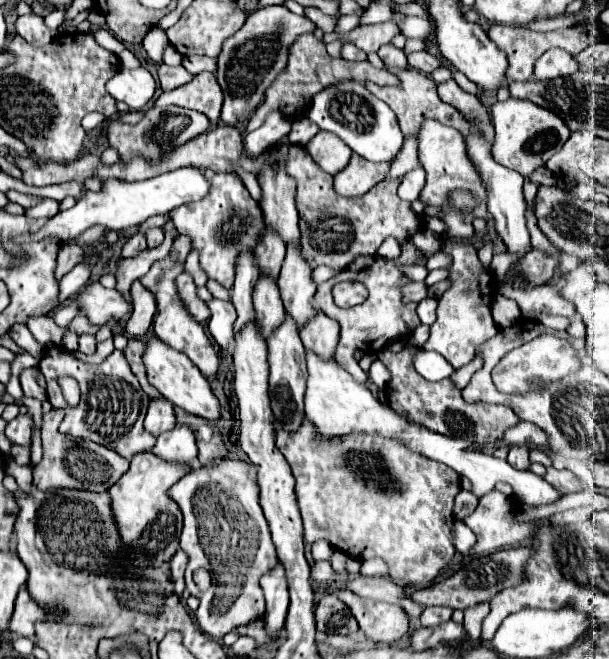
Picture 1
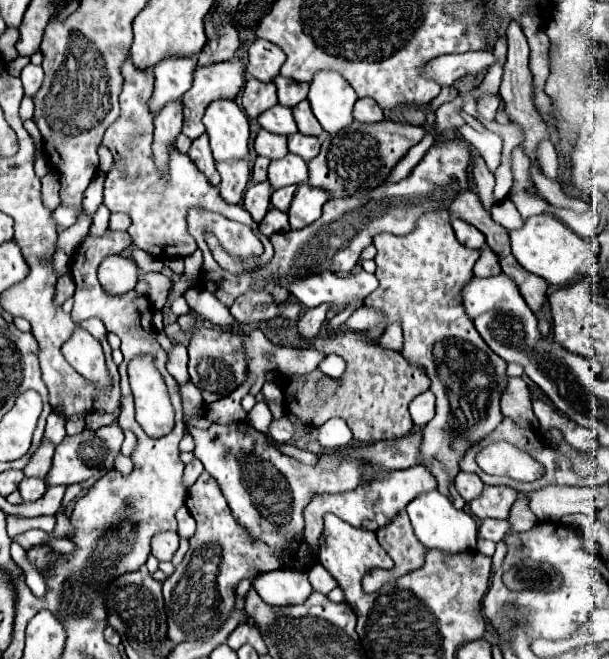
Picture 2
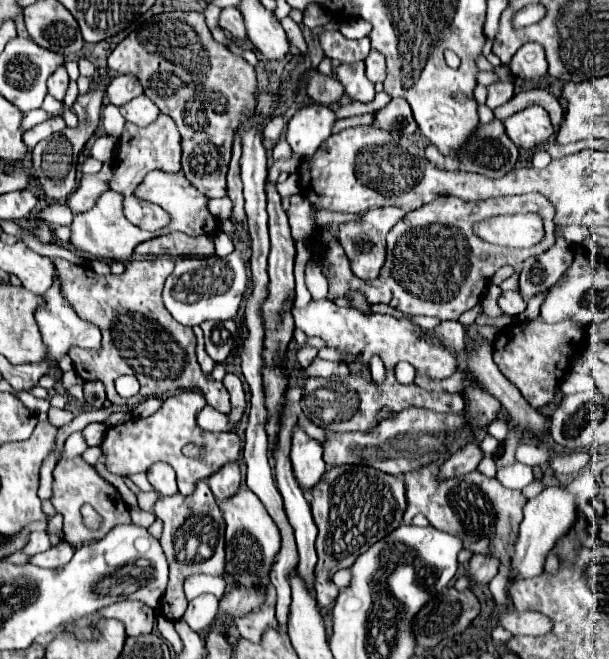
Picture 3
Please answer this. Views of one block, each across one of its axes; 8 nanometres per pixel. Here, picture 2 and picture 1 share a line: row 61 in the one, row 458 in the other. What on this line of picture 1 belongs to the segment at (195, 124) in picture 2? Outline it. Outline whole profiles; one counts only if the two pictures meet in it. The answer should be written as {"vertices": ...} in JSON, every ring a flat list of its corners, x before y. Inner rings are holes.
{"vertices":[[226,458,216,466,192,470,168,490,168,496,184,514,180,548,190,556,186,586,192,596,200,598,196,620,200,630,212,638,222,638,238,626,248,626,264,618,260,578,278,564,274,546,264,544,264,532,270,530,258,504,258,486,248,478,248,468,250,466,238,458],[248,544,256,544,256,548],[250,550,254,552,254,560,250,560,248,568],[198,568,206,568,212,574,212,586,206,592,200,592,192,582,192,574]]}

